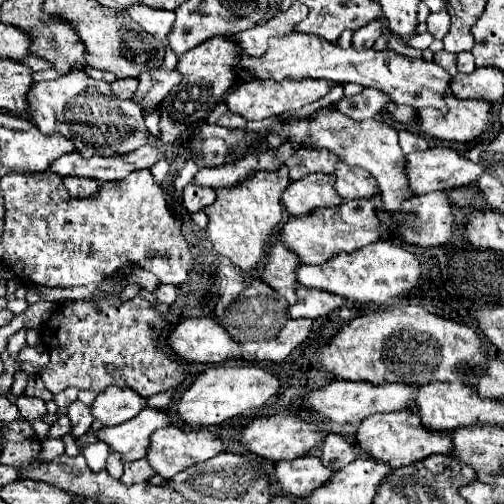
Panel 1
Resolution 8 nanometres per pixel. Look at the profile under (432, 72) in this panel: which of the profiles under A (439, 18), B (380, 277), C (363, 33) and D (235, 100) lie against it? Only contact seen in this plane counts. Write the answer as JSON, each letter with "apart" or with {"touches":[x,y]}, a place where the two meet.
{"A":"apart","B":"apart","C":{"touches":[362,48]},"D":{"touches":[291,78]}}

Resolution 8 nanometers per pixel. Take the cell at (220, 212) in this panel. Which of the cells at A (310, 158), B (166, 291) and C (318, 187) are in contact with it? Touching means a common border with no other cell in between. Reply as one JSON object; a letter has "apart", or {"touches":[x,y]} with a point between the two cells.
{"A":{"touches":[288,173]},"B":"apart","C":{"touches":[280,198]}}

